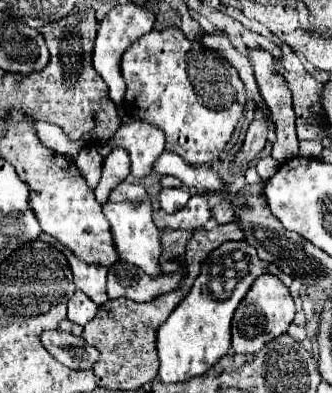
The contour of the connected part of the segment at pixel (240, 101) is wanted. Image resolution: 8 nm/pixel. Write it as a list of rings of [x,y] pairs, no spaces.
[[[166,28],[162,32],[152,30],[150,34],[140,38],[140,42],[132,44],[124,52],[120,68],[128,88],[124,96],[126,112],[132,114],[134,118],[144,118],[154,126],[160,126],[160,130],[164,130],[166,134],[168,152],[178,154],[186,162],[194,162],[194,164],[212,162],[222,154],[244,112],[246,88],[236,68],[232,68],[218,52],[202,46],[200,42],[184,38],[184,34],[180,34],[180,30],[176,28]]]

